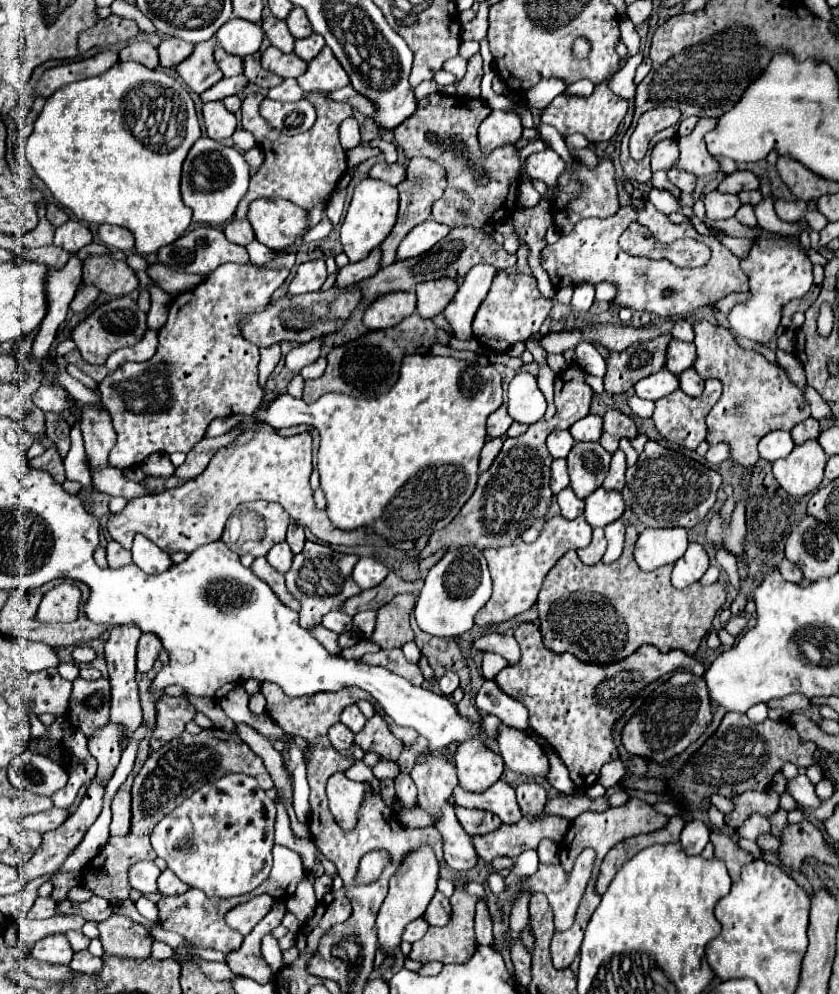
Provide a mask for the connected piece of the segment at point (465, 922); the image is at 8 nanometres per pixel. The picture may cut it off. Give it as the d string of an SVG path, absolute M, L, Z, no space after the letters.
M456 879L456 891L450 899L452 903L452 921L446 927L430 927L428 933L422 937L422 941L416 941L412 945L410 951L410 959L420 961L420 963L428 963L428 961L442 961L442 963L466 963L474 951L476 951L476 943L474 943L474 907L476 907L476 897L468 895L462 891L462 883L464 879Z

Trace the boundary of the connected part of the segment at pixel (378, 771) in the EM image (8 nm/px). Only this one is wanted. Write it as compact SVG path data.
M380 759L376 765L374 765L374 775L376 779L380 781L386 781L386 779L394 779L398 775L398 763L392 763L392 761L386 761L386 759Z

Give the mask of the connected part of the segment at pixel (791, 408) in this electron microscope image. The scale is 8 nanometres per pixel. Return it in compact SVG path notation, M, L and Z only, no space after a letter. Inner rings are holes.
M708 321L694 323L694 345L698 359L694 369L704 379L718 379L724 385L724 393L706 417L710 445L720 441L730 443L732 461L742 467L752 469L758 461L758 441L774 429L792 429L800 421L810 417L810 407L802 399L802 391L788 379L780 365L766 361L758 351L744 349L736 343L732 333L722 325L712 325Z

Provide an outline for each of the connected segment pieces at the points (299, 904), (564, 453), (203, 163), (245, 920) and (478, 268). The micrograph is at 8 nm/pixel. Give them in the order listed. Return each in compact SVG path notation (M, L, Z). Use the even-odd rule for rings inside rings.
M308 872L306 877L298 884L294 895L286 901L287 909L294 913L300 923L309 922L315 913L317 900L313 889L315 876Z
M554 431L548 437L548 451L554 459L558 457L568 457L570 449L574 447L574 437L570 435L570 431Z
M200 137L192 145L184 161L180 191L182 201L194 211L192 215L194 223L220 227L232 219L238 203L248 191L248 183L250 183L250 167L240 151L236 151L234 147L226 147L210 137Z
M258 895L254 899L230 909L226 913L226 923L234 931L248 935L258 925L258 921L270 911L272 905L274 905L274 899L270 895Z
M474 265L470 273L464 277L464 283L458 287L454 299L444 309L444 315L450 323L452 335L458 339L470 339L472 337L472 319L484 301L498 269L492 265Z

